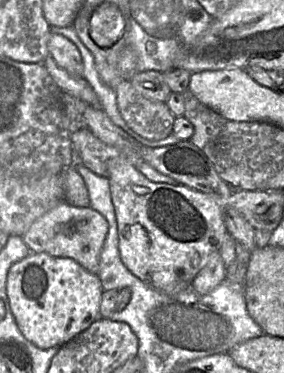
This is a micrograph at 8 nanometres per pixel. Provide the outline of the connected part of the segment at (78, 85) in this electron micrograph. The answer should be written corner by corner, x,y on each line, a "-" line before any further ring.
48,56
43,64
62,92
67,92
88,105
100,107
94,89
85,78
71,75
60,67
51,56

